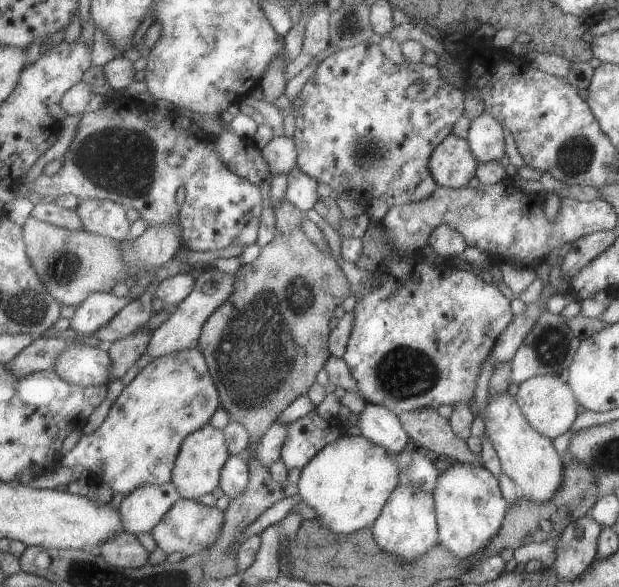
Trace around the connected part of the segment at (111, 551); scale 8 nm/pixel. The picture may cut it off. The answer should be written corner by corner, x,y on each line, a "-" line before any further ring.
122,532
99,548
110,565
125,570
143,568
149,564
149,551
138,541
137,536
128,532

